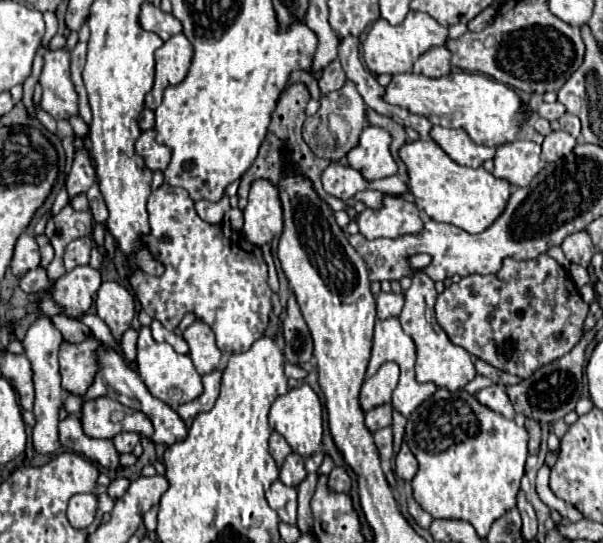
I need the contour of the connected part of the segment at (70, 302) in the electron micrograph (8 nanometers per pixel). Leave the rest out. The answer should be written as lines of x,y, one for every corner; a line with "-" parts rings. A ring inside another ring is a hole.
89,265
75,267
73,271
59,277
59,281
53,283
51,299
61,305
63,315
71,319
83,317
101,285
101,275
97,269
91,269

